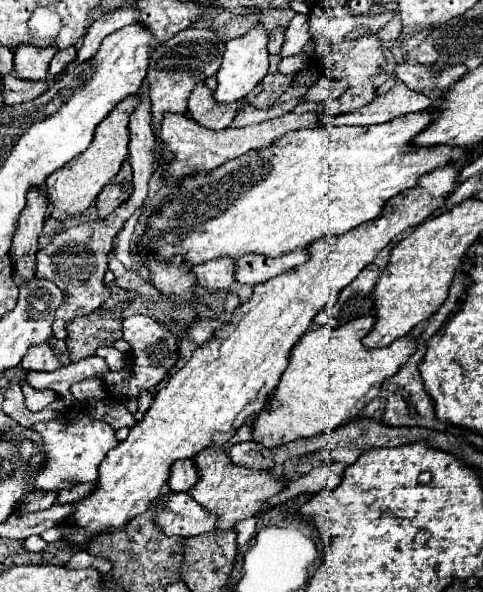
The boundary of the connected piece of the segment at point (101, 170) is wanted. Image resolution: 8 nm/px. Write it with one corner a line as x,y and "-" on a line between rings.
139,95
125,97
125,101
121,101
121,105
117,105
117,109
113,109
113,113
109,113
109,117
101,121
101,125
97,125
97,133
89,149
73,157
73,161
65,165
65,169
59,169
57,173
51,173
47,177
45,189
53,205
53,211
51,211
53,217
67,219
71,215
83,213
95,201
97,193
115,177
121,163
129,157
129,151
127,151
129,149
129,117
137,105
139,105

